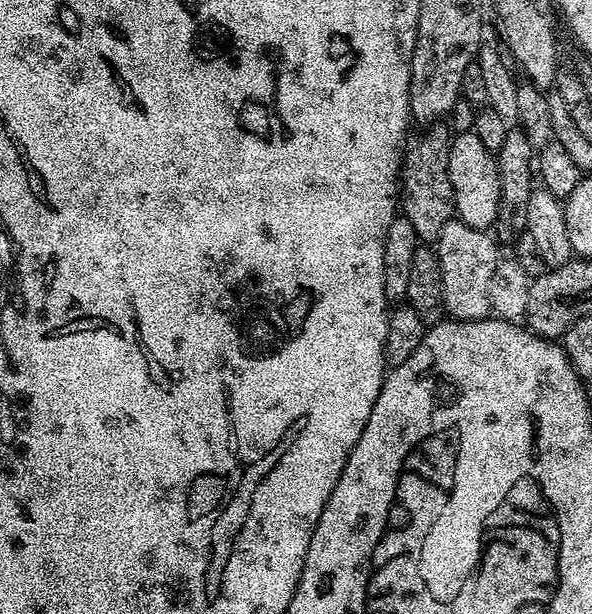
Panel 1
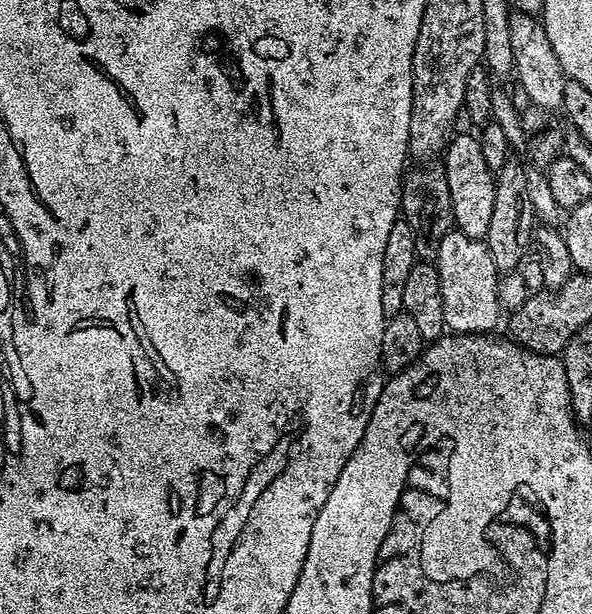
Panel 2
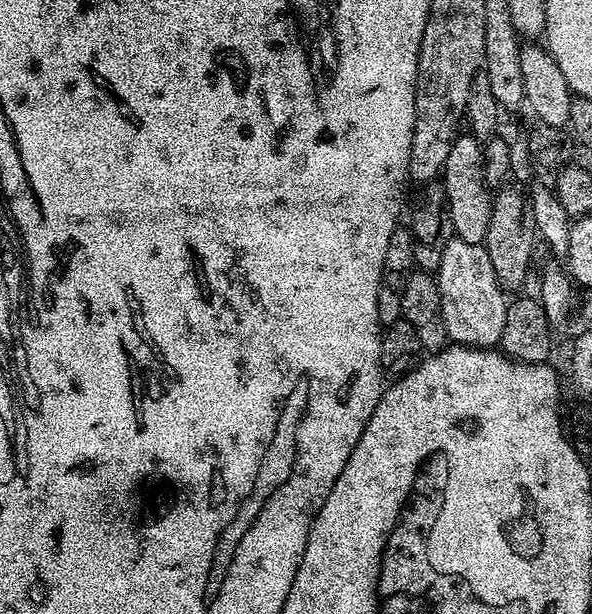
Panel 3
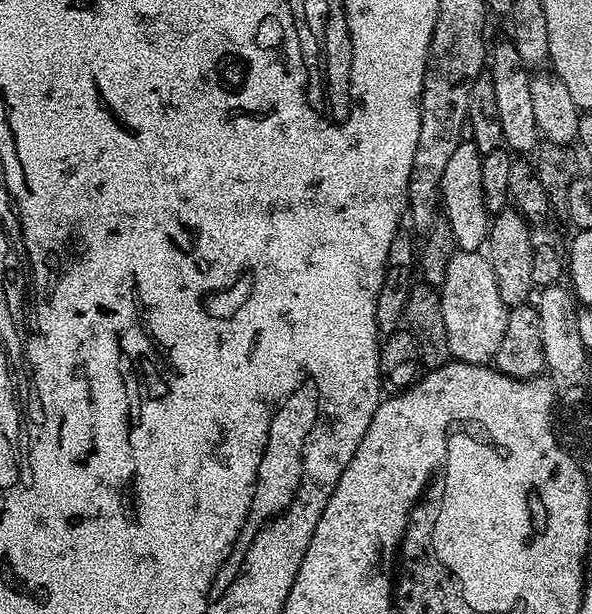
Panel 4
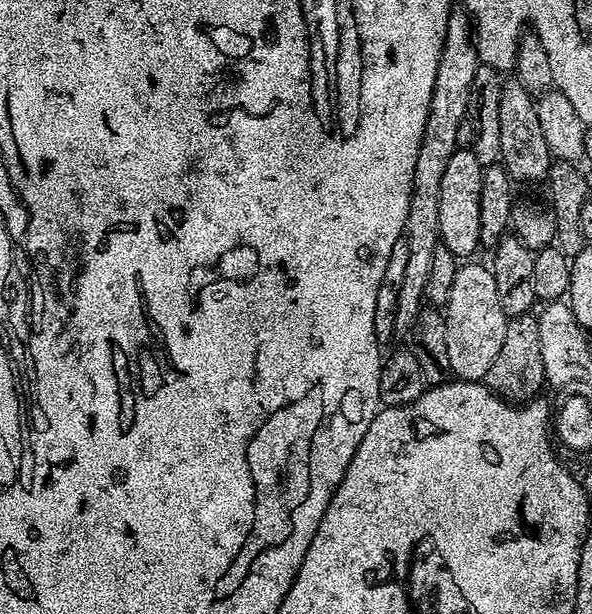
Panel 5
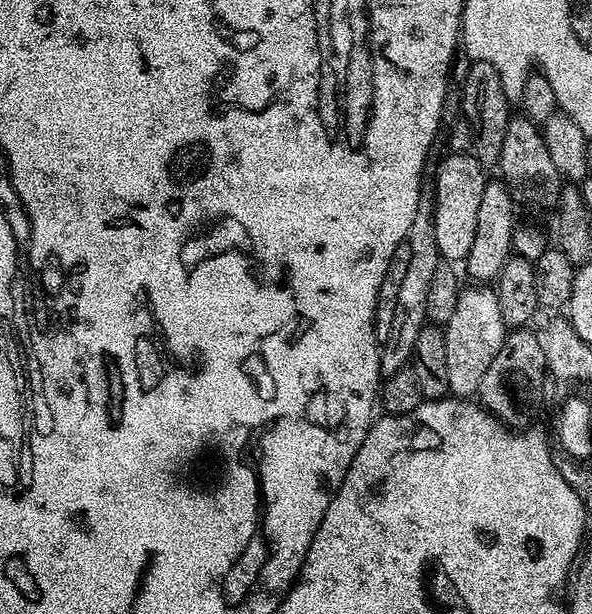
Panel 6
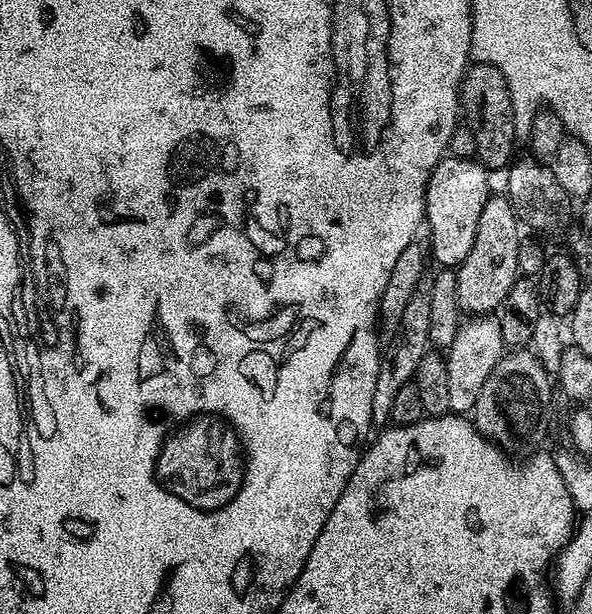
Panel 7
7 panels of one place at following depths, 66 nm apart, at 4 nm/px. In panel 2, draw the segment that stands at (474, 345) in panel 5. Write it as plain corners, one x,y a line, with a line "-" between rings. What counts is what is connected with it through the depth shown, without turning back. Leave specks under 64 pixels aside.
458,231
447,232
438,244
435,258
438,278
442,282
442,314
444,326
449,333
474,336
492,334
497,331
496,323
500,320
500,280
501,277
494,266
494,258
490,258
490,250
484,240
475,240

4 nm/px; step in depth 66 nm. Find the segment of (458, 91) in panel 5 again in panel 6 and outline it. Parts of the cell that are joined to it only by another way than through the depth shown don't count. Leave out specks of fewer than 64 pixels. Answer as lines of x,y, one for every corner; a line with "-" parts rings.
431,191
420,193
418,210
414,214
414,222
410,222
407,244
410,246
410,263
406,266
406,278
402,278
402,286
398,286
398,298
394,310
394,326
390,330
390,338
380,350
380,374
387,378
396,372
409,367
416,351
418,334
428,320
428,299
430,298
430,285
434,274
442,263
438,250
438,242
434,238
434,196

